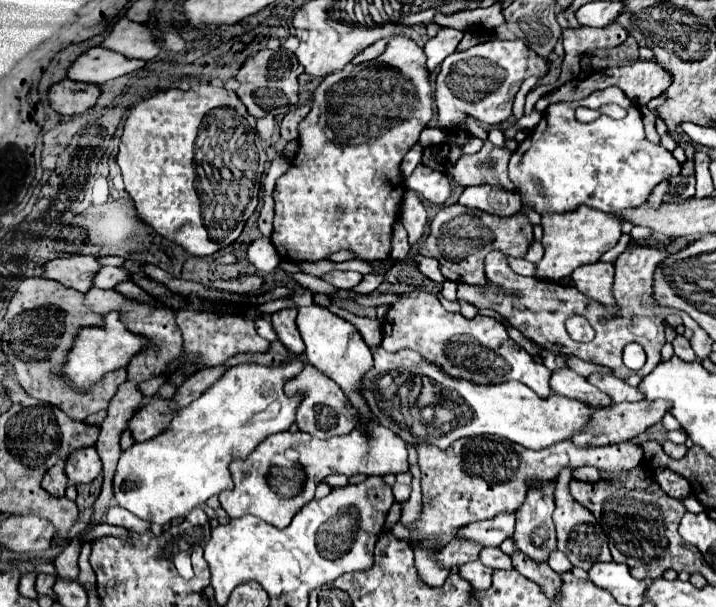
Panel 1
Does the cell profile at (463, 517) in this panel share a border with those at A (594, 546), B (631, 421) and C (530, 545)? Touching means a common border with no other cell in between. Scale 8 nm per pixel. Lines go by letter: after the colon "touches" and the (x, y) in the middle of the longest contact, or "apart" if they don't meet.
A: touches (561, 469)
B: touches (598, 446)
C: touches (527, 490)

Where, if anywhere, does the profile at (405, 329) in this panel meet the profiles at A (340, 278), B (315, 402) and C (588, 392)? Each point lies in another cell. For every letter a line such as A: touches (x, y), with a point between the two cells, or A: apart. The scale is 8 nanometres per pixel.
A: apart
B: apart
C: touches (549, 383)

